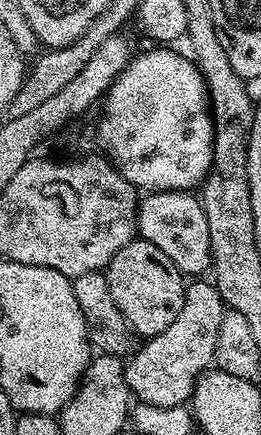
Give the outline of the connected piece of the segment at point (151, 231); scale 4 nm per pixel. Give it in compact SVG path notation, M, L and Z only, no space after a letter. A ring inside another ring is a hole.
M184 190L147 193L138 207L138 234L145 242L156 244L184 276L202 276L211 269L208 216L193 193Z

